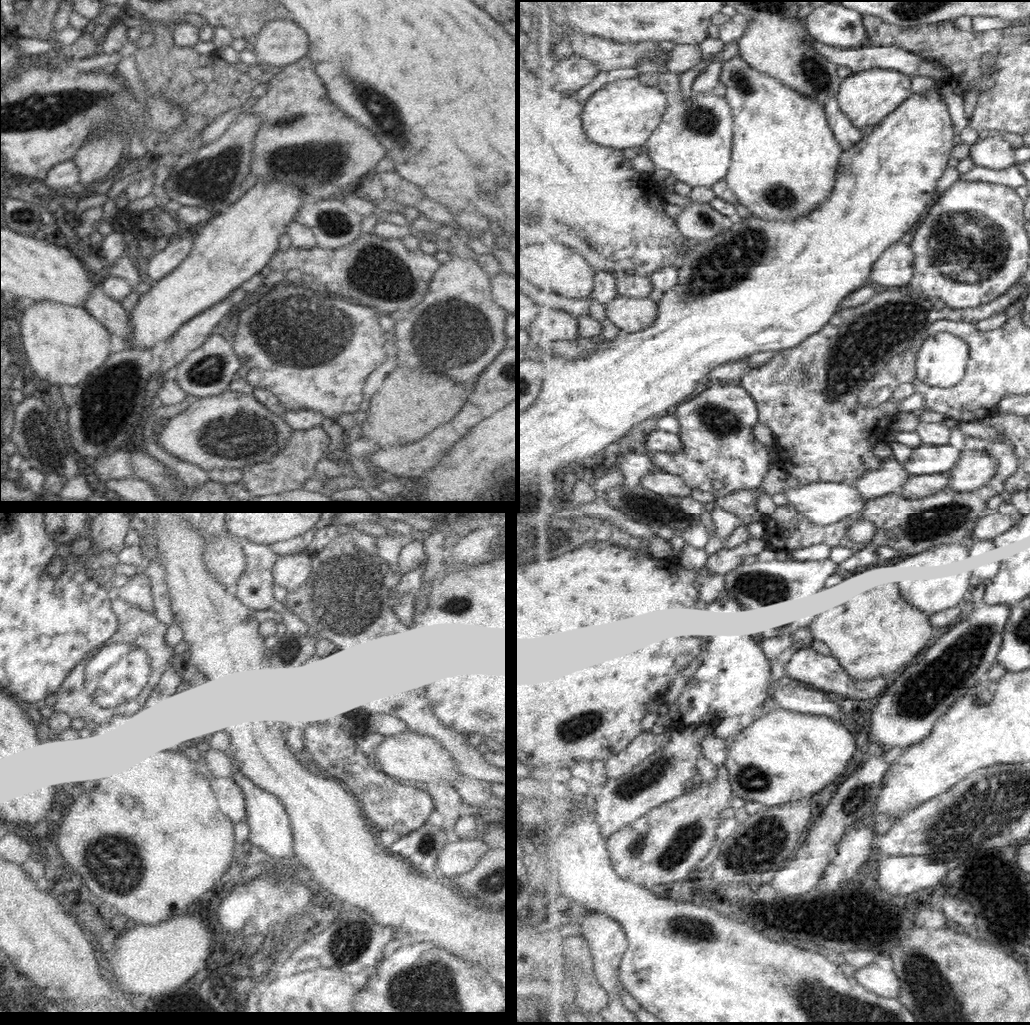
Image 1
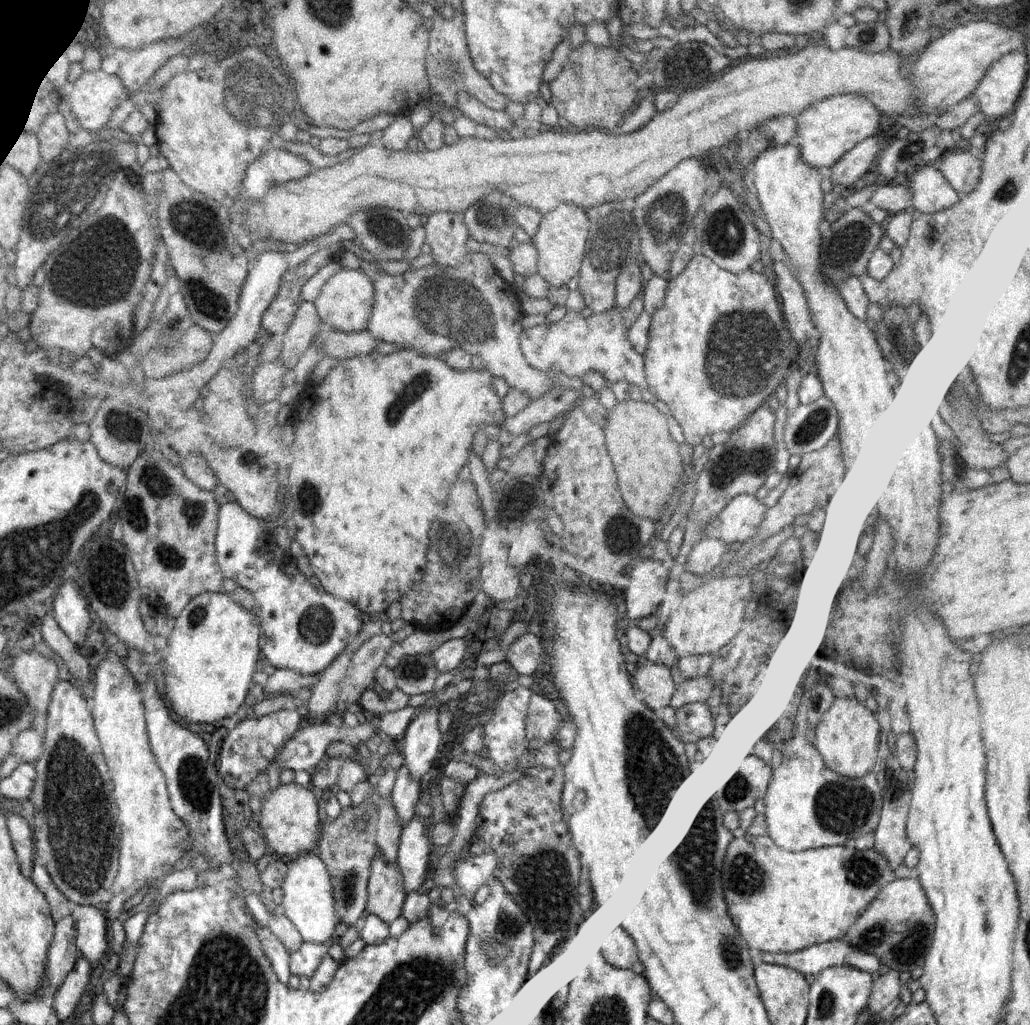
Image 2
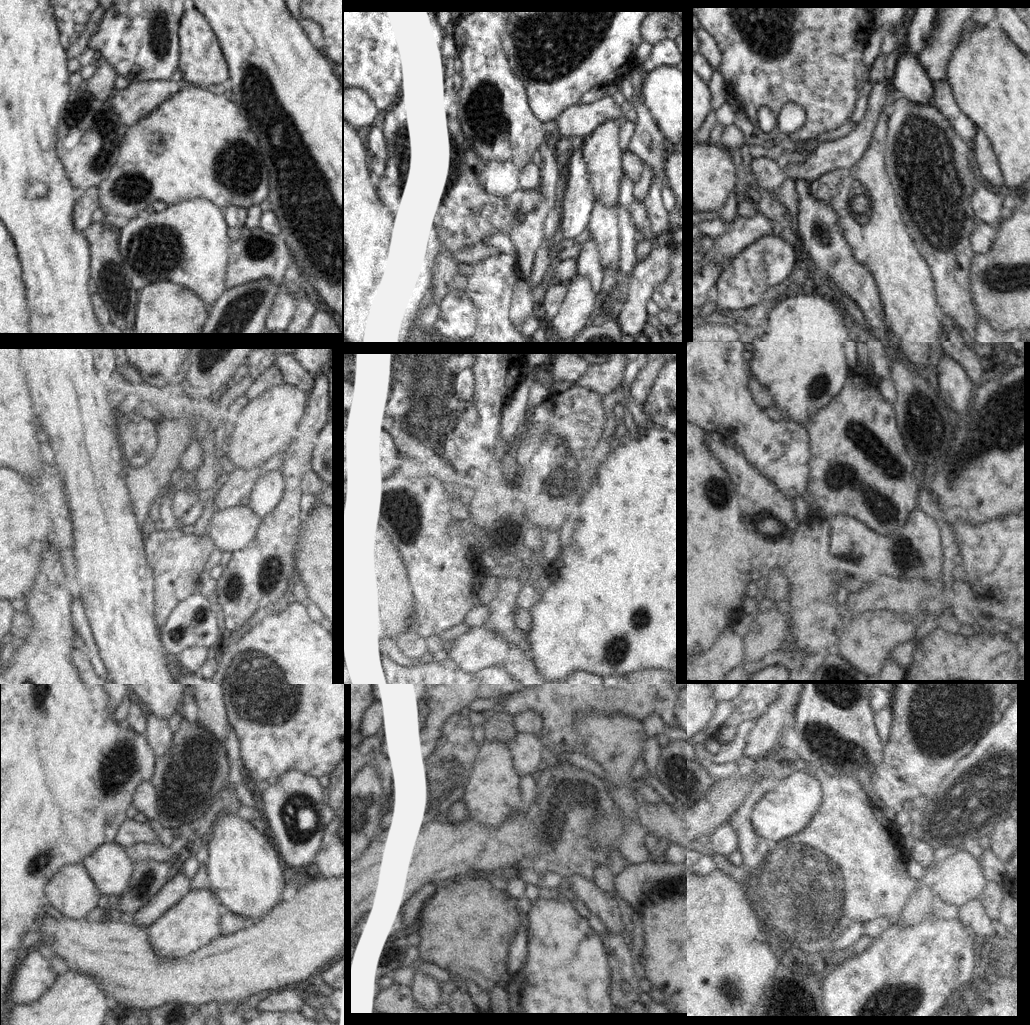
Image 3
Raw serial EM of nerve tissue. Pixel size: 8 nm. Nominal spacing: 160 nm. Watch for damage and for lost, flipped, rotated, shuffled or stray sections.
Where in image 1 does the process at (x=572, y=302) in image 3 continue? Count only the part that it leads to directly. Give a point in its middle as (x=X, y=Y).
(x=828, y=506)

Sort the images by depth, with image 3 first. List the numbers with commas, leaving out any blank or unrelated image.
3, 2, 1

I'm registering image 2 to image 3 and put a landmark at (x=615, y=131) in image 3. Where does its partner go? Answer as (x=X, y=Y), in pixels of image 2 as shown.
(x=374, y=888)

